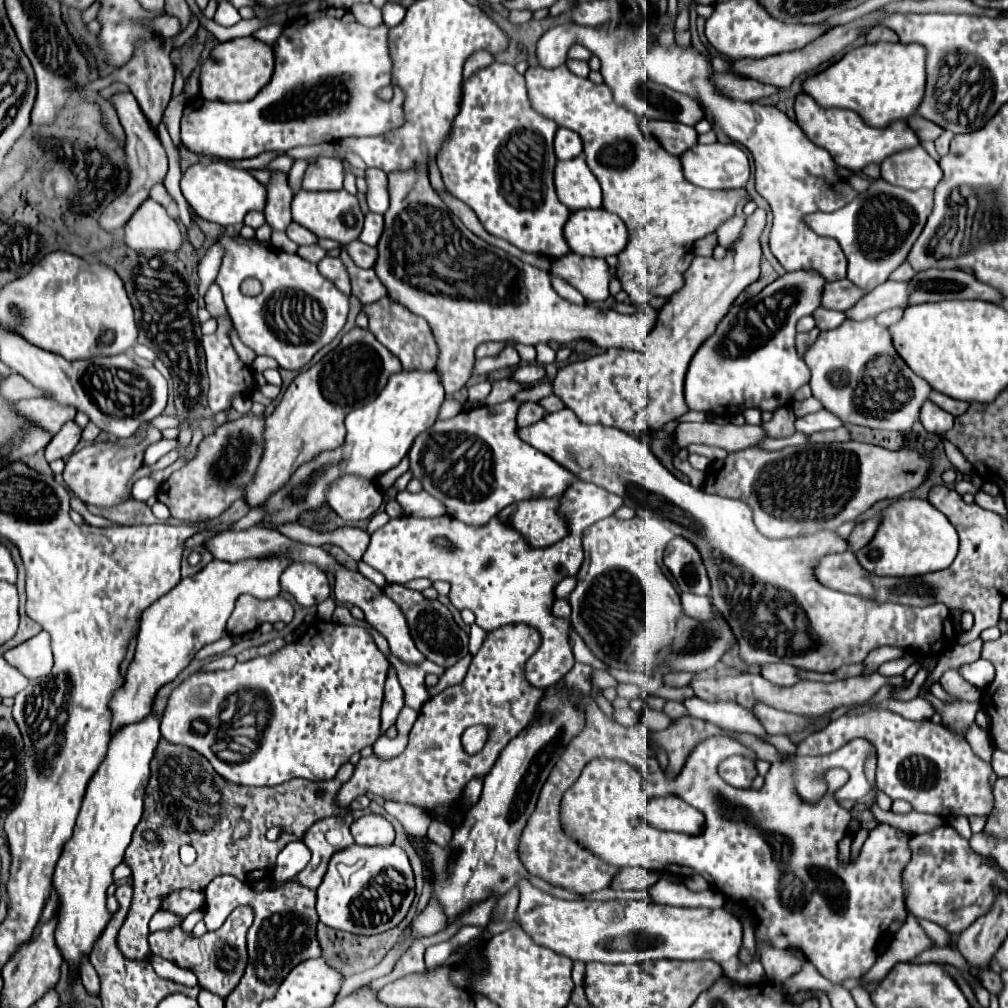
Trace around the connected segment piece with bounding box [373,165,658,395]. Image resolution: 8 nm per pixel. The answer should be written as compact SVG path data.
M417 165L405 171L389 173L389 197L391 207L385 213L385 229L377 245L379 259L373 269L377 271L381 283L387 287L391 299L399 301L411 313L421 315L429 321L437 345L441 349L435 371L439 373L441 385L445 387L447 395L457 393L471 379L475 365L473 351L477 349L477 345L485 341L515 341L523 345L557 341L563 345L573 339L589 339L603 349L621 347L646 352L645 339L656 325L657 310L648 305L646 311L641 310L635 315L621 315L613 309L603 311L595 305L575 305L565 301L553 289L551 275L547 271L527 265L521 259L497 247L491 247L489 243L473 235L433 191L427 175L427 165Z

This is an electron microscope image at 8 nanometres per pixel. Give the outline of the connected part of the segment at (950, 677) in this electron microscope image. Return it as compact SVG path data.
M957 669L945 671L943 677L939 679L939 683L941 683L941 687L943 687L949 695L963 697L963 701L979 701L979 697L981 697L981 693L979 693L979 691L973 691L973 689L971 689L971 683L967 683Z

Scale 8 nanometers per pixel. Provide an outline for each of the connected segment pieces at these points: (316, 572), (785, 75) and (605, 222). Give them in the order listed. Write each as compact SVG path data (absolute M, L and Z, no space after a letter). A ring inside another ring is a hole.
M291 563L281 573L281 589L303 607L317 605L331 595L327 575L311 563Z
M869 13L869 15L865 15L865 17L861 17L861 19L857 19L853 23L843 25L843 27L833 27L825 35L817 37L815 41L811 41L809 45L805 45L803 49L797 49L797 51L787 51L787 53L779 53L779 55L771 55L771 57L763 57L763 59L739 59L739 61L735 61L733 71L739 73L739 75L743 75L743 77L753 77L753 79L757 79L761 83L769 83L769 85L775 85L775 87L791 87L793 81L801 73L817 69L821 63L829 61L841 49L845 49L847 45L851 45L857 39L857 29L861 25L871 25L877 19L879 19L877 13Z
M605 209L573 211L563 233L573 253L589 257L619 255L629 243L625 223Z

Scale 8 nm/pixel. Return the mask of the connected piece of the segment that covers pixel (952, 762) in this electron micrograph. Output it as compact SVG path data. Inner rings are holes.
M871 710L859 715L841 715L839 719L831 721L823 731L815 731L807 735L799 745L799 755L829 755L835 749L843 747L851 739L863 738L877 747L877 789L883 791L893 801L901 799L911 803L915 811L931 813L939 817L951 817L951 815L963 815L963 817L989 817L993 815L995 801L991 791L991 775L993 769L987 761L975 755L971 745L961 739L959 735L953 735L945 725L935 725L933 721L909 721L897 713L888 710Z

